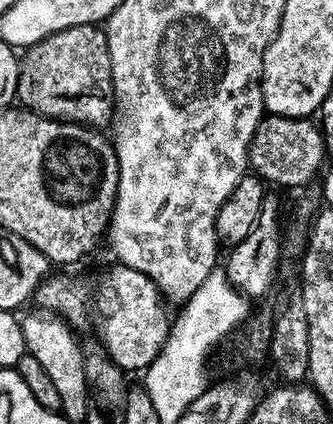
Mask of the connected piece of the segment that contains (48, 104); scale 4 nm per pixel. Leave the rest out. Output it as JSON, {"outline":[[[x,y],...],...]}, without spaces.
{"outline":[[[99,24],[79,25],[52,33],[37,45],[29,45],[20,61],[20,82],[16,84],[16,91],[19,100],[29,110],[45,117],[74,121],[89,127],[104,127],[108,120],[113,120],[116,95],[112,86],[112,60],[107,32]]]}

